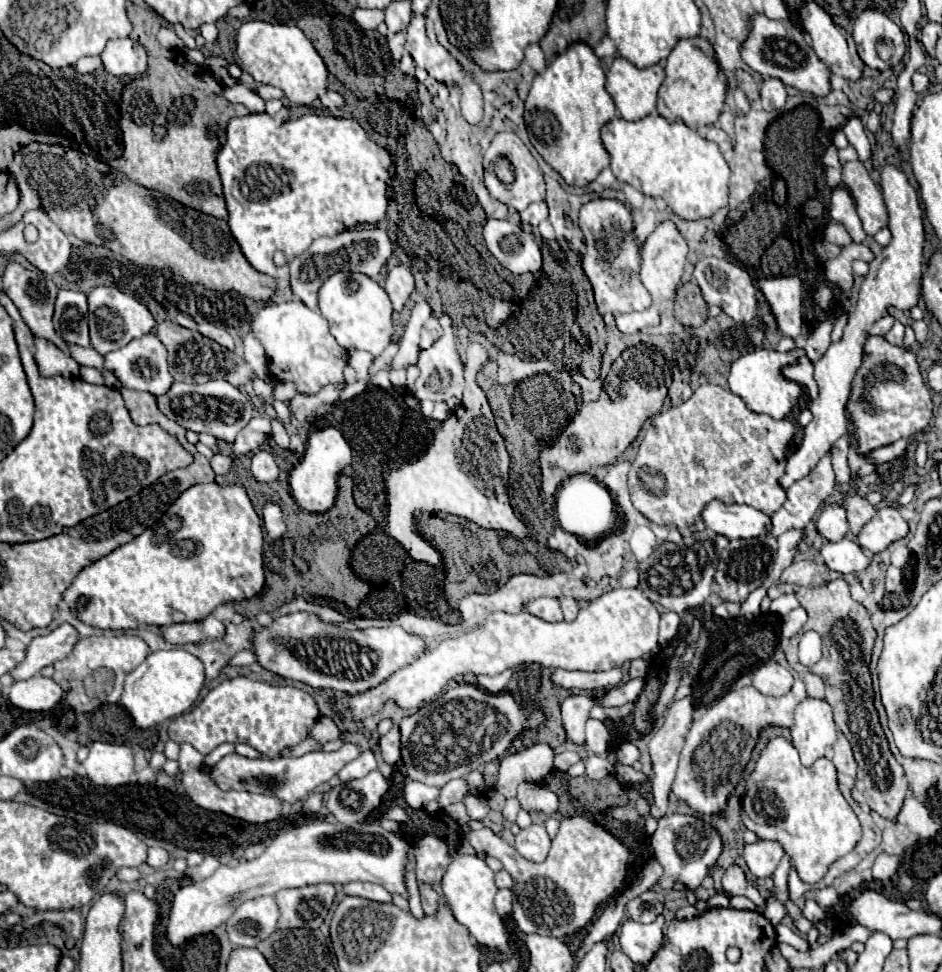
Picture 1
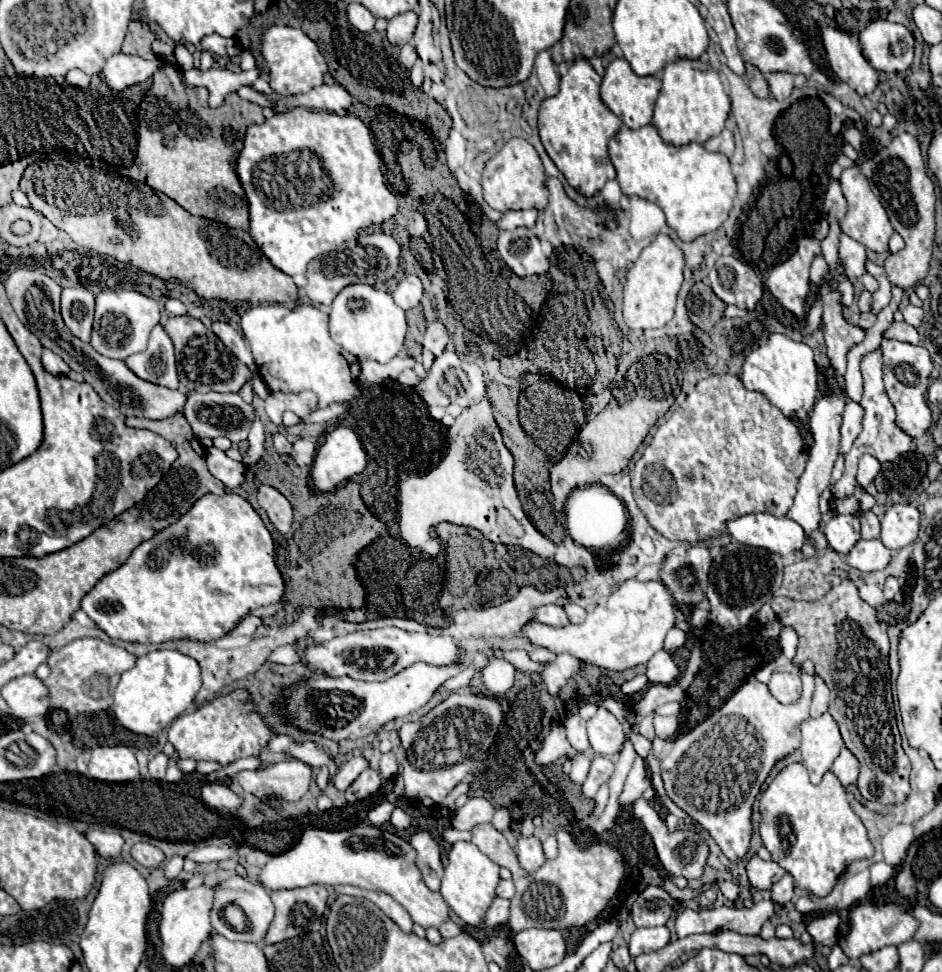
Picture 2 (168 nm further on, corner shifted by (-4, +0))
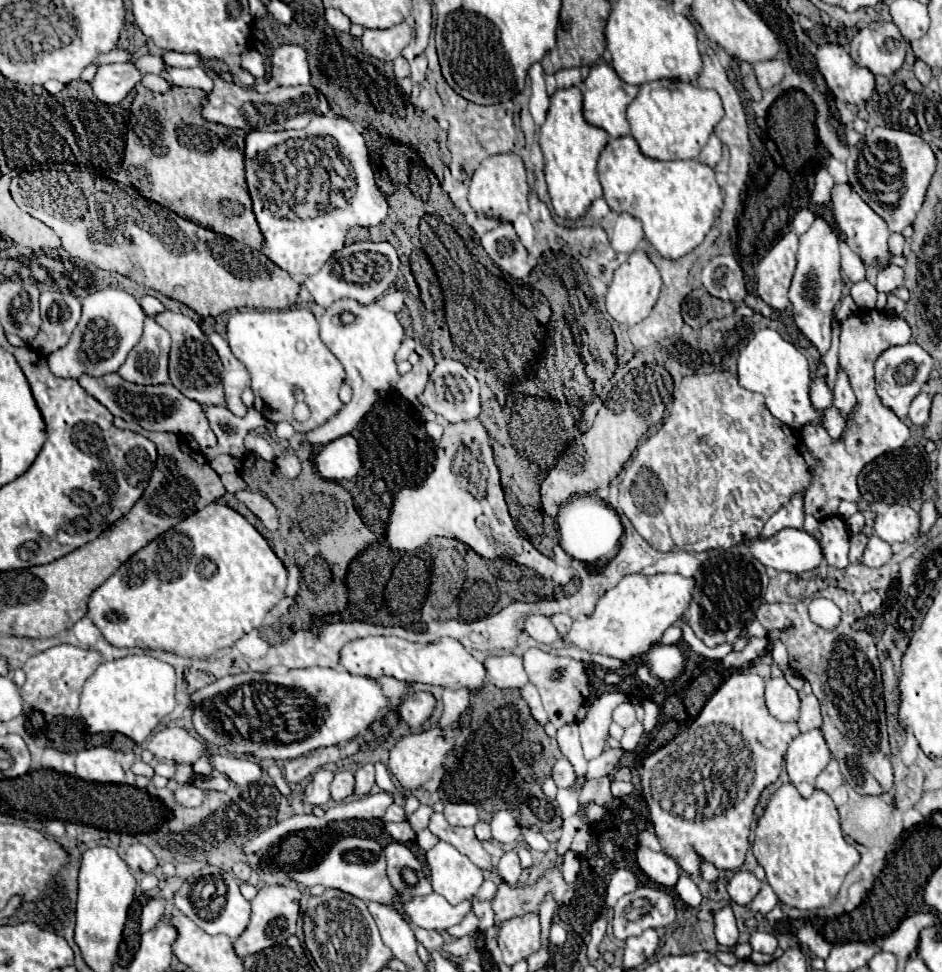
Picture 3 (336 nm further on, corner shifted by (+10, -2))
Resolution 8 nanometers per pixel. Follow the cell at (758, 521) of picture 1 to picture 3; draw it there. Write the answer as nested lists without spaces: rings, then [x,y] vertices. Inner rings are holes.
[[[784,528],[776,536],[768,540],[744,540],[752,550],[752,556],[760,560],[764,566],[772,566],[776,570],[802,574],[818,568],[824,560],[822,546],[818,540],[804,530]]]

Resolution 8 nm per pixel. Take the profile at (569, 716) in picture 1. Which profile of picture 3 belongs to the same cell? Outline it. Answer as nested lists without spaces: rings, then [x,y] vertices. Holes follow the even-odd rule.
[[[566,724],[564,728],[558,730],[556,734],[560,752],[568,758],[568,762],[574,766],[578,776],[586,774],[586,760],[582,756],[582,746],[580,746],[580,734],[578,734],[578,726],[576,724]]]

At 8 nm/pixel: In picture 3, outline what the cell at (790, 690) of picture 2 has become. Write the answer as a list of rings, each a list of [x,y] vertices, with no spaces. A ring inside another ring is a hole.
[[[768,678],[766,706],[776,720],[796,722],[800,714],[800,696],[784,678]]]

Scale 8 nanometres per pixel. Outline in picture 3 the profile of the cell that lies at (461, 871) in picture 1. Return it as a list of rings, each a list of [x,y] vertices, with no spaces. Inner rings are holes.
[[[438,842],[426,852],[426,864],[434,892],[442,894],[450,904],[472,898],[484,882],[482,870],[446,842]]]

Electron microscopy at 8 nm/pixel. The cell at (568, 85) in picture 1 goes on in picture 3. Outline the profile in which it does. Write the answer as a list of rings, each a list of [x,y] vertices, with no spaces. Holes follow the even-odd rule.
[[[576,86],[556,90],[556,94],[550,98],[550,110],[538,138],[544,154],[544,174],[554,212],[560,218],[568,220],[582,218],[588,212],[590,204],[602,196],[596,162],[600,152],[608,144],[608,134],[602,128],[596,128],[584,120],[582,92]]]

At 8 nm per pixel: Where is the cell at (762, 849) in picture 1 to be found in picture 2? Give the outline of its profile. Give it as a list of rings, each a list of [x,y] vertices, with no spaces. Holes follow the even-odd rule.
[[[752,856],[748,860],[746,872],[750,884],[760,890],[768,890],[776,880],[784,876],[784,868],[780,868],[780,864],[776,864],[774,860],[762,860],[760,856]]]

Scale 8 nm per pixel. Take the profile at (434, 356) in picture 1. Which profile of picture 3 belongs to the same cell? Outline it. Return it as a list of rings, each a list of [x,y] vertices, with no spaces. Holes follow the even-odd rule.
[[[443,358],[436,363],[424,393],[417,401],[423,407],[429,407],[434,412],[442,414],[450,424],[458,424],[458,422],[478,418],[478,414],[480,414],[480,410],[478,410],[478,390],[480,390],[480,384],[478,384],[476,376],[470,374],[462,363]]]

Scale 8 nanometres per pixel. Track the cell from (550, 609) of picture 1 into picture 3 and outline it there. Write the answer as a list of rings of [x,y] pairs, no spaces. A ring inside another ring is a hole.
[[[534,614],[526,620],[526,632],[540,644],[554,644],[560,638],[550,618],[540,614]]]

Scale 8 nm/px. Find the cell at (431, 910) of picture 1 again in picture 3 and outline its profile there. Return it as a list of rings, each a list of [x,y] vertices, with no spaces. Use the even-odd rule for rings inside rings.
[[[418,928],[418,930],[414,930],[414,932],[416,932],[416,940],[418,940],[428,952],[440,950],[442,944],[444,944],[440,932],[436,932],[436,930],[422,930],[422,928]]]

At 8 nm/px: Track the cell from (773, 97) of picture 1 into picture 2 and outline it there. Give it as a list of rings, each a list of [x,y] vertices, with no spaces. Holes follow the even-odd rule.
[[[774,72],[768,76],[768,86],[770,86],[772,98],[786,100],[794,88],[794,76],[786,74],[786,72]]]

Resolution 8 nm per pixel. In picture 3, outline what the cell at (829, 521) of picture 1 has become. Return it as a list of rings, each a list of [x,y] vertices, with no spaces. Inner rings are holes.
[[[830,516],[820,522],[820,546],[824,550],[824,558],[830,566],[842,570],[848,566],[848,540],[850,532],[842,518]]]

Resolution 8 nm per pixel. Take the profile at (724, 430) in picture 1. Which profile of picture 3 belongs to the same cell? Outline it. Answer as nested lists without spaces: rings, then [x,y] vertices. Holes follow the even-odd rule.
[[[712,372],[712,374],[692,374],[686,376],[680,386],[674,392],[674,402],[672,402],[672,410],[668,414],[668,418],[664,420],[662,428],[648,436],[632,454],[632,458],[626,462],[624,466],[624,474],[622,474],[622,482],[620,482],[620,508],[626,514],[626,518],[634,524],[636,532],[656,550],[660,552],[672,552],[672,550],[686,550],[686,552],[706,552],[712,548],[732,548],[744,542],[744,538],[756,538],[762,530],[762,526],[766,524],[766,520],[778,512],[794,494],[802,494],[808,490],[812,478],[814,478],[814,468],[818,466],[816,458],[808,458],[808,462],[804,460],[804,456],[800,454],[798,448],[798,438],[794,436],[794,432],[778,422],[778,418],[774,418],[770,414],[770,410],[766,410],[764,398],[762,394],[754,394],[746,388],[742,388],[738,384],[738,378],[730,372]]]

